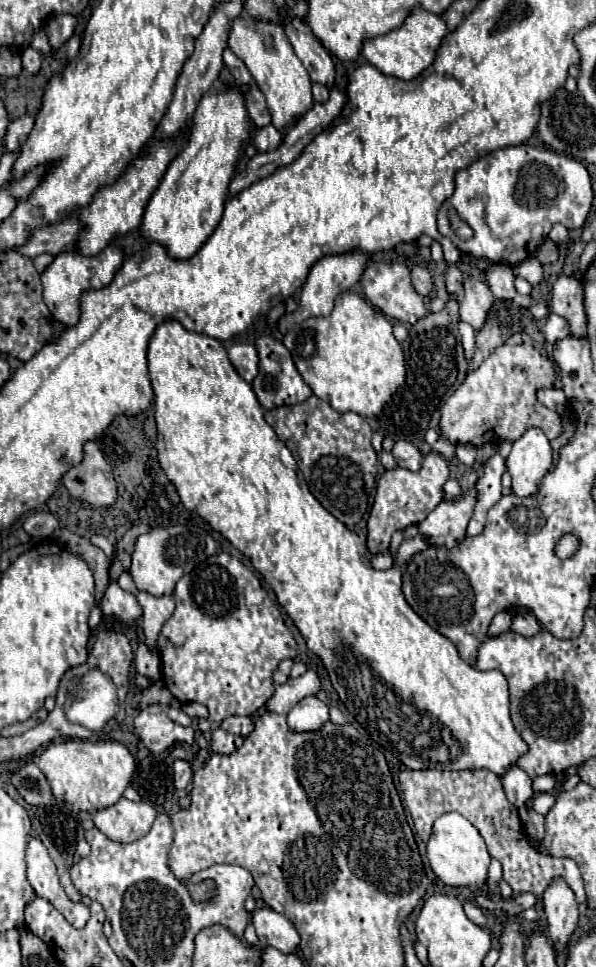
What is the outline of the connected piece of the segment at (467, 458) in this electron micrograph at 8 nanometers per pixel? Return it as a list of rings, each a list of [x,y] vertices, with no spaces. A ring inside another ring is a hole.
[[[458,445],[458,447],[456,447],[456,457],[458,457],[464,465],[472,467],[472,465],[474,465],[474,457],[476,457],[476,447],[474,447],[474,445]]]

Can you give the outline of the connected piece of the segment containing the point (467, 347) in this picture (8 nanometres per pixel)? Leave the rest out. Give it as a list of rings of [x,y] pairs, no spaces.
[[[460,321],[458,325],[460,325],[458,331],[460,331],[460,337],[462,337],[462,345],[464,345],[464,357],[466,357],[466,361],[470,361],[472,355],[474,355],[476,333],[474,333],[474,329],[472,329],[468,323],[464,323],[464,321]]]

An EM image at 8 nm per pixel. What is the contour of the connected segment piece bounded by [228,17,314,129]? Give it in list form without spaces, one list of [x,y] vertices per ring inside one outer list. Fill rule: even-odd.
[[[236,17],[230,23],[228,47],[244,61],[254,81],[258,83],[260,91],[264,93],[272,117],[272,125],[276,129],[282,129],[294,117],[300,117],[312,109],[314,105],[312,91],[310,91],[312,81],[308,79],[308,71],[292,51],[292,45],[286,41],[282,25],[264,23],[250,17]]]

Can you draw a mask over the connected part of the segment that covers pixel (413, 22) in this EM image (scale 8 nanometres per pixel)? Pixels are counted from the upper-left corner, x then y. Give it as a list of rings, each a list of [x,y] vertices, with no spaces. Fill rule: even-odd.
[[[412,9],[400,27],[392,29],[386,35],[366,39],[362,45],[362,55],[366,57],[368,63],[372,63],[376,69],[384,71],[386,75],[394,75],[394,77],[408,81],[408,79],[414,79],[416,75],[420,75],[424,71],[424,67],[428,67],[428,63],[432,63],[432,59],[436,57],[436,49],[446,33],[448,33],[448,29],[440,15],[428,13],[424,9]]]

